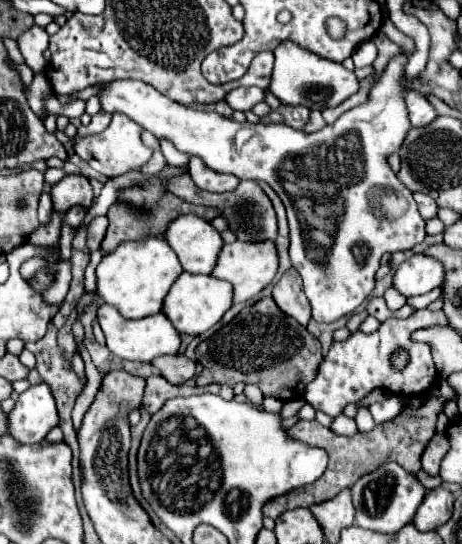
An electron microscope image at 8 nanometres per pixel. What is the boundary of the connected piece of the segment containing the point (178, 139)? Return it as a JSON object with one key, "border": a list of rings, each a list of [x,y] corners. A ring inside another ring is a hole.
{"border":[[[401,50],[397,56],[389,60],[377,82],[371,86],[367,102],[347,110],[333,124],[325,126],[319,132],[307,134],[303,130],[295,130],[287,124],[239,124],[231,118],[219,116],[215,112],[201,112],[189,106],[177,104],[157,92],[153,86],[139,80],[113,80],[99,88],[101,110],[107,114],[125,114],[135,120],[139,126],[155,134],[159,140],[169,140],[179,152],[187,156],[197,156],[203,164],[221,174],[233,174],[239,180],[263,180],[267,182],[277,196],[283,200],[289,218],[291,230],[291,246],[289,256],[293,268],[303,278],[303,290],[311,302],[315,320],[339,320],[343,316],[353,314],[365,298],[371,294],[375,286],[375,272],[379,268],[379,260],[385,252],[397,252],[401,248],[415,248],[425,238],[425,222],[419,216],[417,204],[413,200],[413,192],[405,188],[405,184],[391,170],[387,158],[393,152],[399,152],[407,132],[411,130],[407,106],[405,106],[405,88],[403,74],[409,60],[409,52]],[[325,144],[325,156],[313,160],[307,154],[315,154],[317,148]],[[311,172],[327,172],[327,184],[321,180],[309,178]]]}

